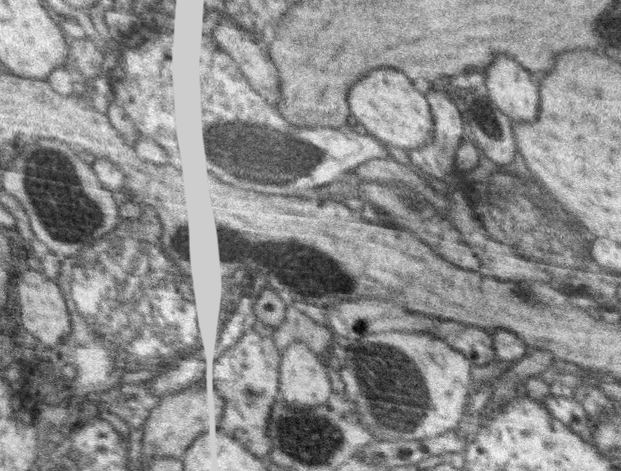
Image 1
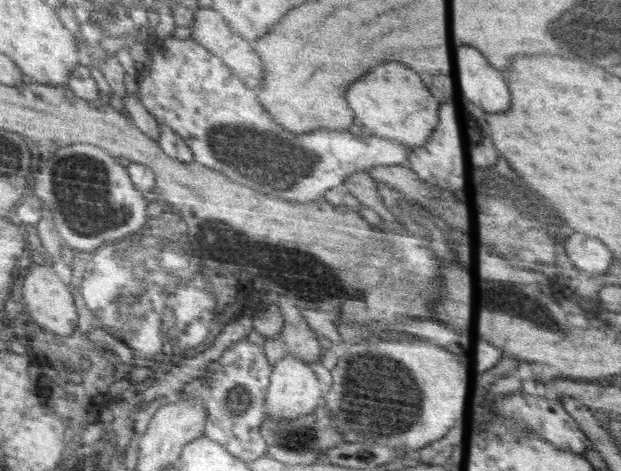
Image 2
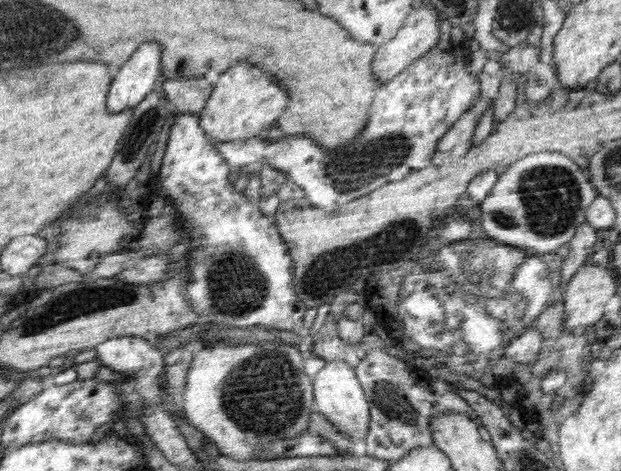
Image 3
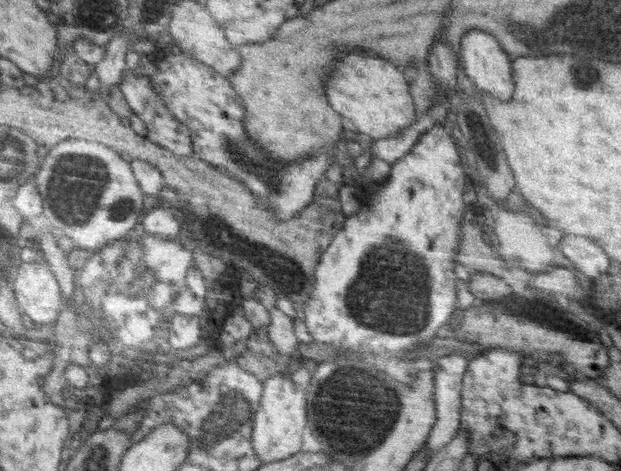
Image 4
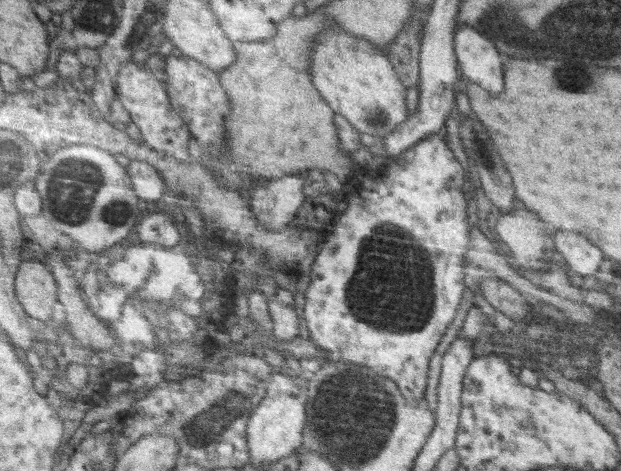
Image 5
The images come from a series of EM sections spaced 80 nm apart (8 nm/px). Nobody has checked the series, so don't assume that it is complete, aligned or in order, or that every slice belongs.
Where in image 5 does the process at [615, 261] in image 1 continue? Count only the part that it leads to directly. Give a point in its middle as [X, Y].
[581, 256]

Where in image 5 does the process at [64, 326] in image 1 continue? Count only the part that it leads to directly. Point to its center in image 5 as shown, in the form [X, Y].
[36, 288]

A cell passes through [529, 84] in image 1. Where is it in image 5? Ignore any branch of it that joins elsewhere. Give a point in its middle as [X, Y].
[479, 59]

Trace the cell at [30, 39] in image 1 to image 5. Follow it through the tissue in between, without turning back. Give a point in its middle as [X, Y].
[16, 36]

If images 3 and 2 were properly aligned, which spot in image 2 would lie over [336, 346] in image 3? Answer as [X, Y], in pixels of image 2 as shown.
[287, 350]

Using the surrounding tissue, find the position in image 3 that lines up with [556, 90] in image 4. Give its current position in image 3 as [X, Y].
[73, 97]

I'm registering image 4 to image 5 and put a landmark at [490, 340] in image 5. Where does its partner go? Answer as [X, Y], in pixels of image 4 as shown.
[492, 342]

